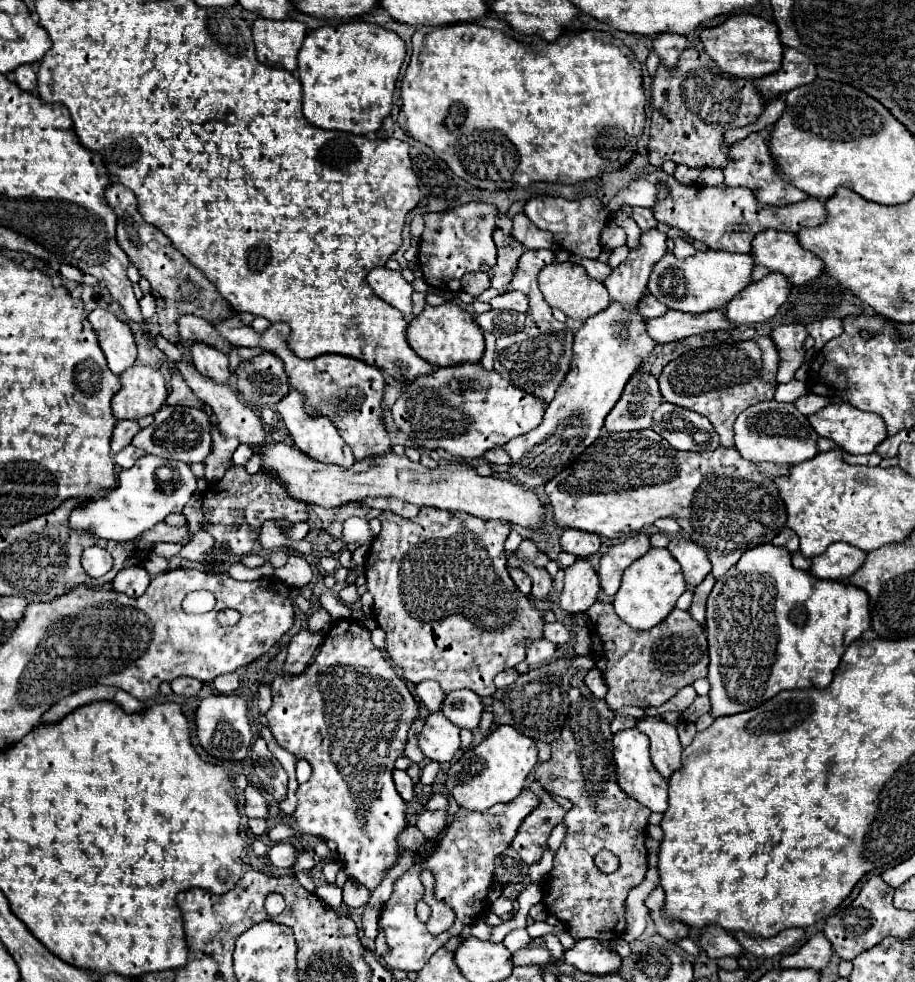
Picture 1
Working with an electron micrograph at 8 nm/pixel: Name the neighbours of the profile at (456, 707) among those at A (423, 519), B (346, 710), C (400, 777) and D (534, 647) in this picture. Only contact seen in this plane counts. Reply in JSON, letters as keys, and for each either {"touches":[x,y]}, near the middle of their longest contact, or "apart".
{"A":{"touches":[466,688]},"B":"apart","C":"apart","D":"apart"}

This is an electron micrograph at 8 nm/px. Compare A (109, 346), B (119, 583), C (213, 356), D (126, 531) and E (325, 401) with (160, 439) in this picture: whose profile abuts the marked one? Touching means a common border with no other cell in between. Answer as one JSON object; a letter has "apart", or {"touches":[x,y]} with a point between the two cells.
{"A":"apart","B":"apart","C":"apart","D":{"touches":[168,457]},"E":"apart"}

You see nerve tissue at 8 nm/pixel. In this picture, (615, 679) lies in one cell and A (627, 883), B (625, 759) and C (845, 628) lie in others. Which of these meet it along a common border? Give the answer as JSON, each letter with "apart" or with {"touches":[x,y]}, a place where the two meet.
{"A":{"touches":[608,705]},"B":"apart","C":{"touches":[707,651]}}

